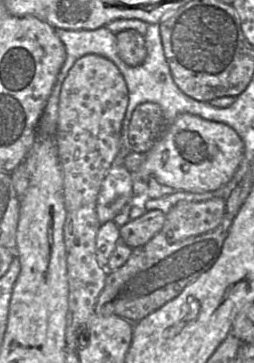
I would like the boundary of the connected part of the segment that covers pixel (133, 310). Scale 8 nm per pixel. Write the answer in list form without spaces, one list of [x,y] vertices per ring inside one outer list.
[[[225,213],[221,223],[212,231],[179,242],[170,242],[159,232],[146,244],[134,248],[124,265],[108,271],[94,313],[99,316],[116,315],[130,323],[138,323],[174,299],[189,283],[214,265],[234,218]]]

